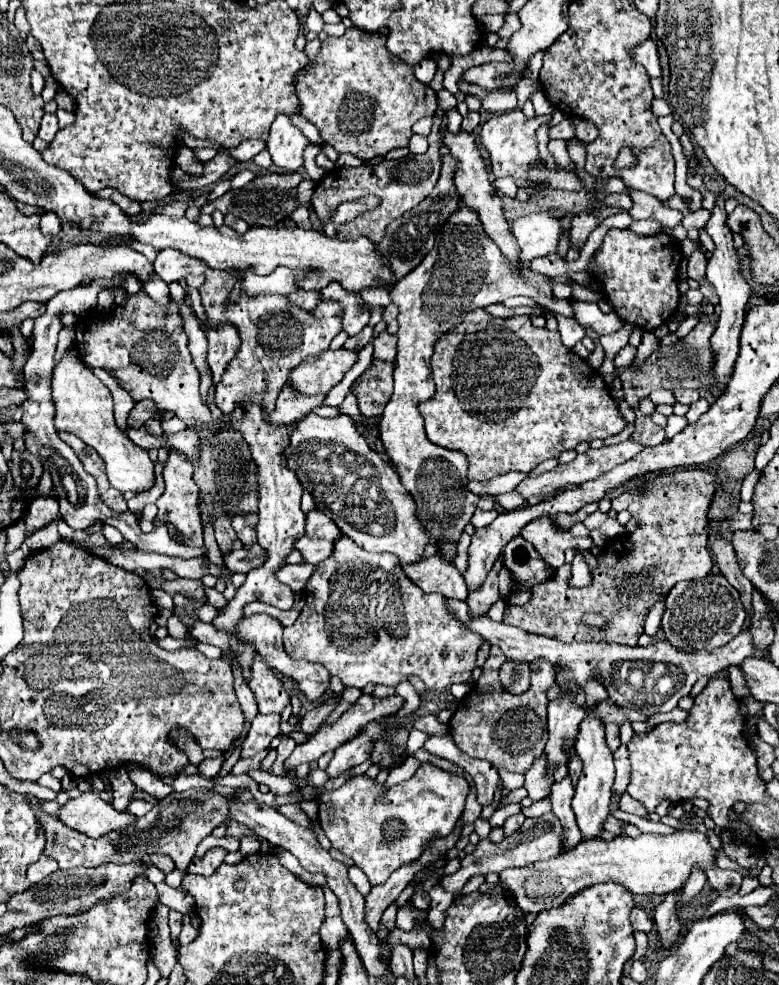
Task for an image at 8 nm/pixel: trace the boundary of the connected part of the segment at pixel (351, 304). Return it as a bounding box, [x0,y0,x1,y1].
[320,284,370,336]

